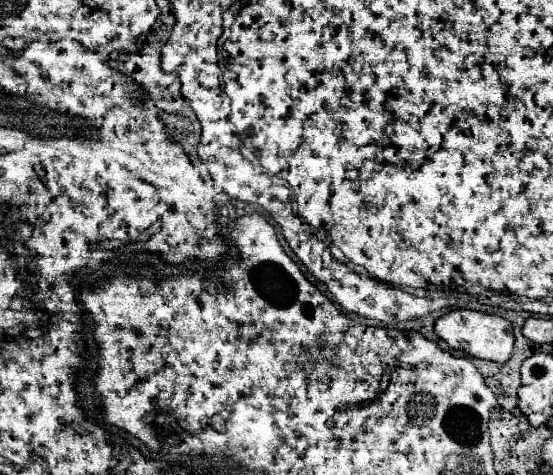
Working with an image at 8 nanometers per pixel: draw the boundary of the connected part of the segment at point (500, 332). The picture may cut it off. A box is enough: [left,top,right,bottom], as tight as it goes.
[435,309,513,363]

